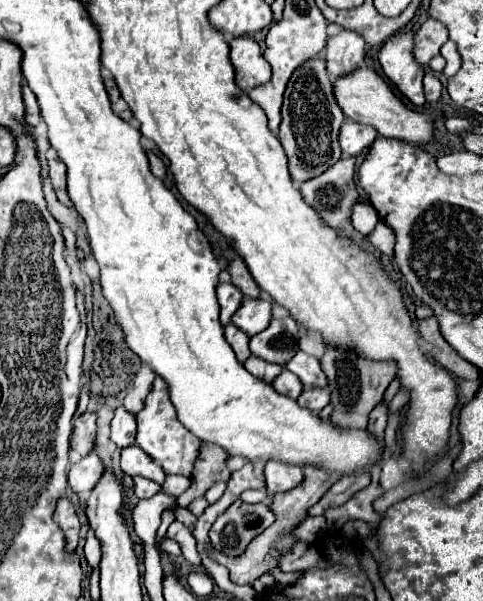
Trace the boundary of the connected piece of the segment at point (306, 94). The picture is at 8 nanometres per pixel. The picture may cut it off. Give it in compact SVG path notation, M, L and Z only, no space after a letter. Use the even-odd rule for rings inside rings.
M316 56L304 66L298 66L288 80L282 104L282 124L280 124L280 142L288 156L290 176L296 184L302 184L310 178L320 176L328 170L336 160L342 158L338 132L344 120L344 112L340 110L334 98L334 86L326 70L324 56Z

